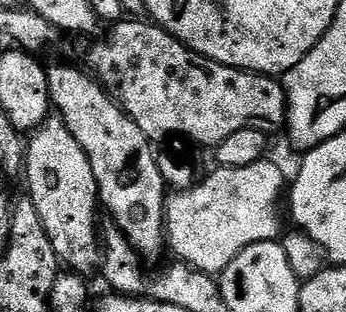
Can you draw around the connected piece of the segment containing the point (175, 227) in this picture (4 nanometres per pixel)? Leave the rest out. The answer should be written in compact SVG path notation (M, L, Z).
M266 157L240 169L218 167L205 179L167 198L166 238L182 263L214 277L244 249L281 236L284 211L278 206L283 206L288 179Z

